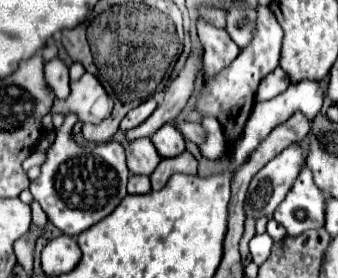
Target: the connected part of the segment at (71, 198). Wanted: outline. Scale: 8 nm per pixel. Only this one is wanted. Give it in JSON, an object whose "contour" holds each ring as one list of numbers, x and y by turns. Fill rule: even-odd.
{"contour":[[68,114,62,128,56,132,56,142,48,150,40,178,30,184,30,192,56,228,68,236,78,236,106,218,124,200,128,168,120,142,110,140,106,144,80,146,72,138,72,122,76,122,76,116]]}

